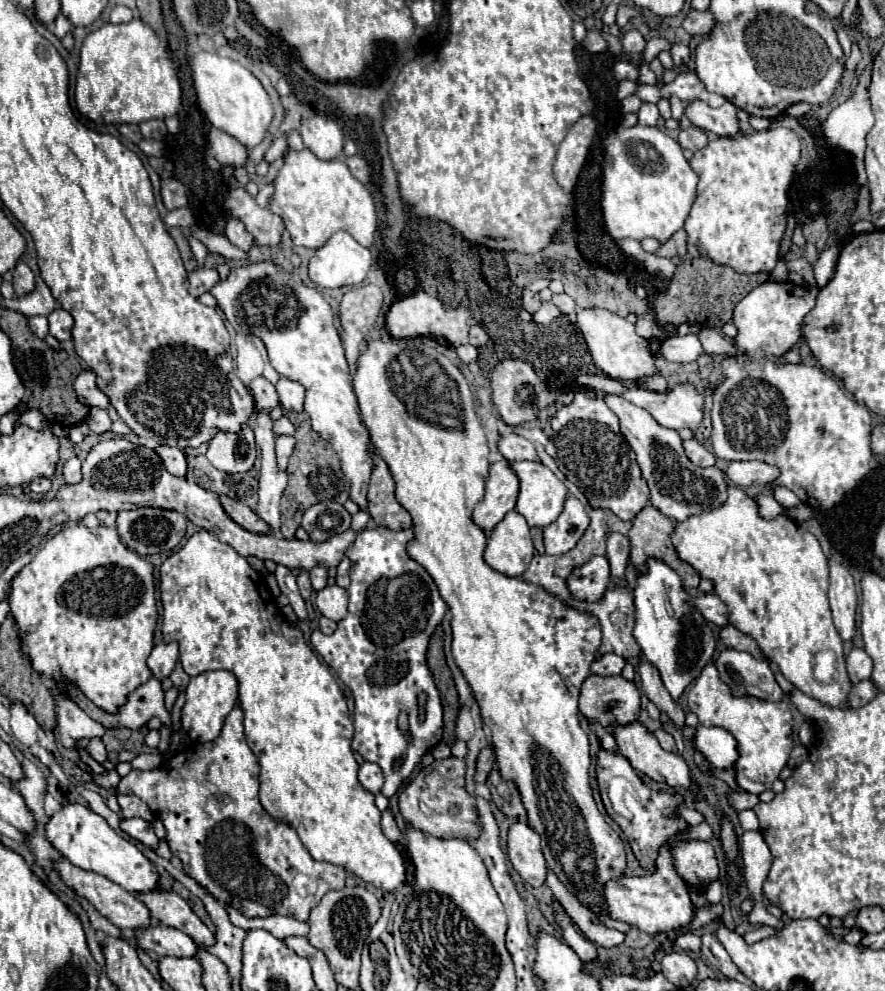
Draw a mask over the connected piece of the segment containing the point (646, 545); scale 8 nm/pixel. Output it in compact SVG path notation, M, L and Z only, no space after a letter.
M652 505L644 507L644 509L634 517L634 525L632 525L632 529L630 529L630 541L632 541L630 565L632 565L632 567L636 569L636 573L640 575L640 573L646 571L646 561L648 561L650 557L656 557L656 559L664 561L666 565L670 565L670 567L682 577L684 587L686 587L688 591L692 591L692 589L698 589L698 585L700 585L700 573L696 573L696 569L692 569L692 565L680 561L680 557L676 557L676 549L674 549L674 545L670 543L670 535L672 535L672 529L674 529L674 527L676 527L676 523L674 523L672 519L664 517L656 507L652 507Z

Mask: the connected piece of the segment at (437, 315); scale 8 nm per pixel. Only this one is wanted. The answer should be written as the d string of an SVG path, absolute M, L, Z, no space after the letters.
M410 295L404 299L398 299L392 303L388 315L386 315L386 329L392 337L404 339L404 337L418 337L418 335L432 335L436 339L444 339L450 345L458 347L468 343L468 325L472 325L474 319L464 307L452 309L452 311L440 311L440 301L432 299L430 295Z

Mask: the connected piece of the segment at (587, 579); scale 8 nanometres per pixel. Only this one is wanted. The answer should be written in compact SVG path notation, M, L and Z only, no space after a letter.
M592 557L568 575L568 591L576 601L600 601L610 587L610 565L606 557Z

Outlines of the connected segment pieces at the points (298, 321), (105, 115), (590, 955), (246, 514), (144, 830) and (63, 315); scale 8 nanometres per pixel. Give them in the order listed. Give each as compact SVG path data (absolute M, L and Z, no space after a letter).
M268 261L234 267L228 279L220 281L210 293L216 297L220 309L236 331L246 335L254 333L264 341L270 363L280 375L304 385L304 411L312 419L312 429L338 453L344 475L352 485L350 499L364 511L368 505L366 491L370 473L374 469L374 447L358 413L344 347L328 301L316 289L302 285L296 273Z
M140 17L118 25L106 23L84 39L80 51L80 69L76 75L76 107L84 117L92 119L94 123L142 123L148 119L166 119L170 115L176 117L180 105L180 79L168 55L168 47Z
M554 907L554 917L560 923L560 927L564 929L564 939L566 943L578 953L578 957L584 963L598 963L598 947L588 941L580 931L574 931L574 925L570 921L570 917L564 913L562 907Z
M220 495L220 503L222 503L224 511L226 511L240 527L244 527L244 529L248 529L248 531L252 531L252 533L268 533L268 531L270 531L268 525L264 525L264 521L260 521L260 517L256 517L256 513L254 513L250 507L242 505L240 501L236 501L236 499L228 497L228 495Z
M132 817L132 819L122 819L120 827L122 827L122 831L128 833L130 837L142 841L146 847L156 849L156 845L158 845L158 837L156 837L156 833L154 833L154 829L152 829L152 825L150 825L148 821L144 821L144 819L136 819L136 817Z
M54 309L50 315L48 315L48 321L50 321L50 333L58 339L58 341L66 341L72 337L72 325L74 325L74 319L72 315L66 311L66 309Z

